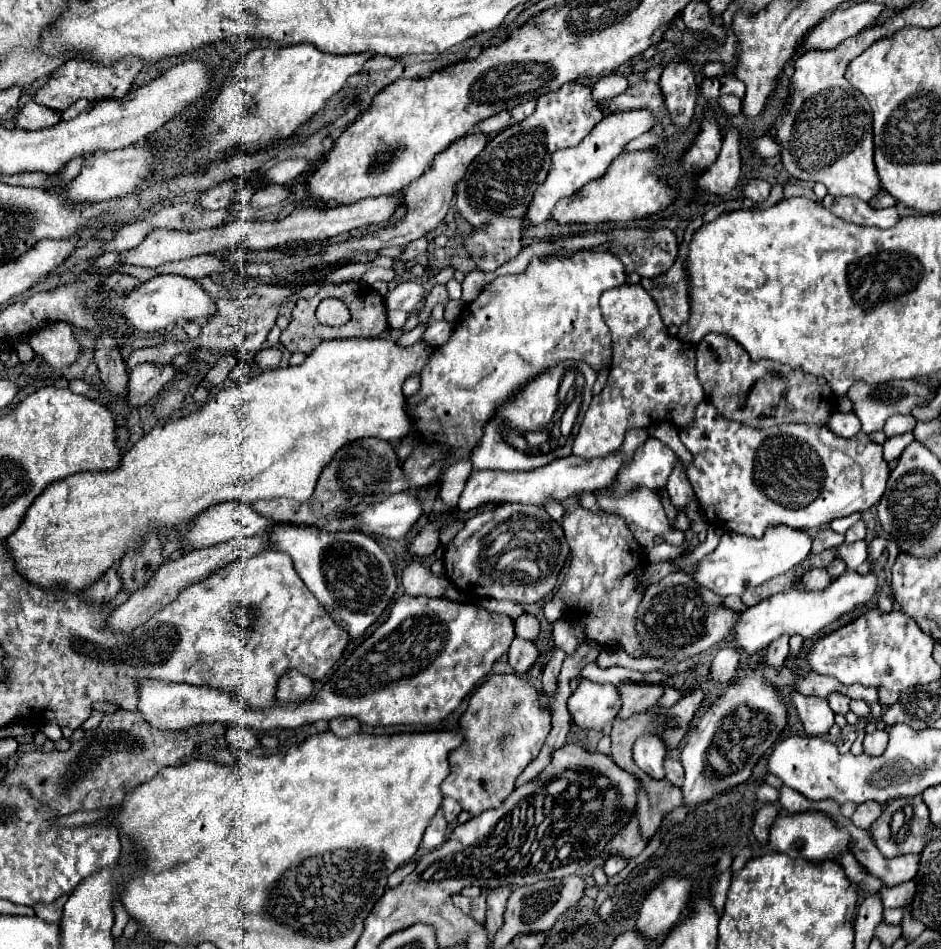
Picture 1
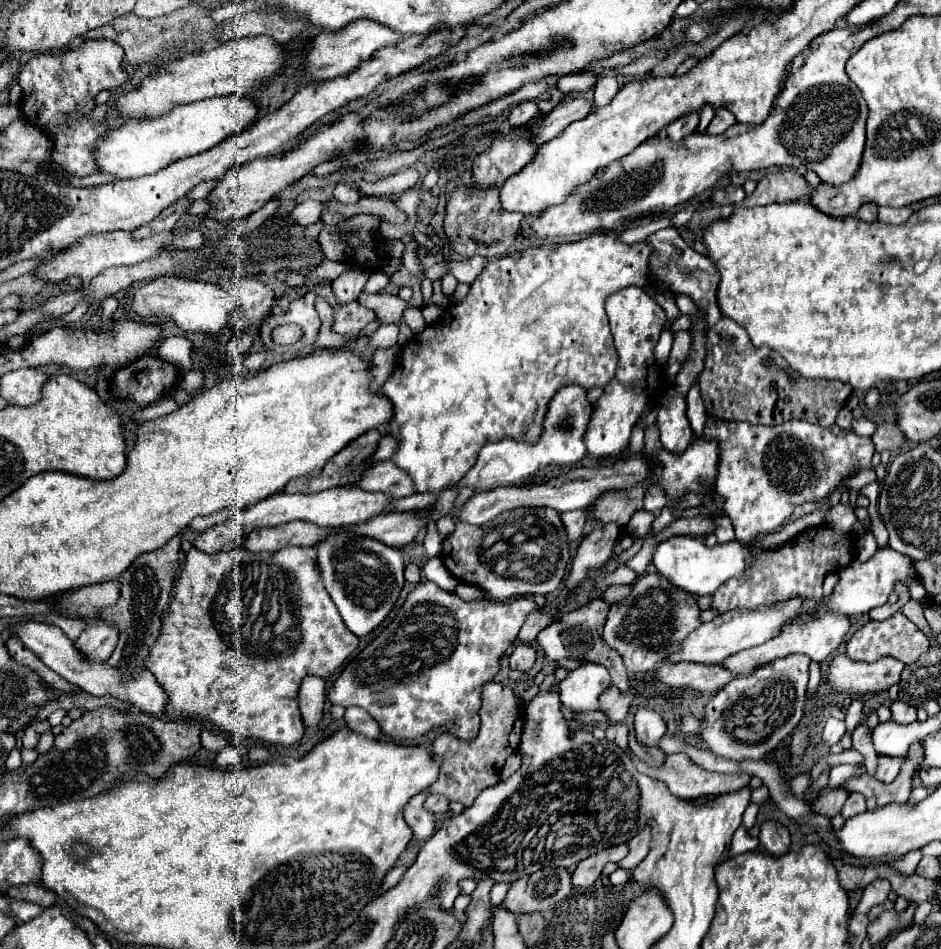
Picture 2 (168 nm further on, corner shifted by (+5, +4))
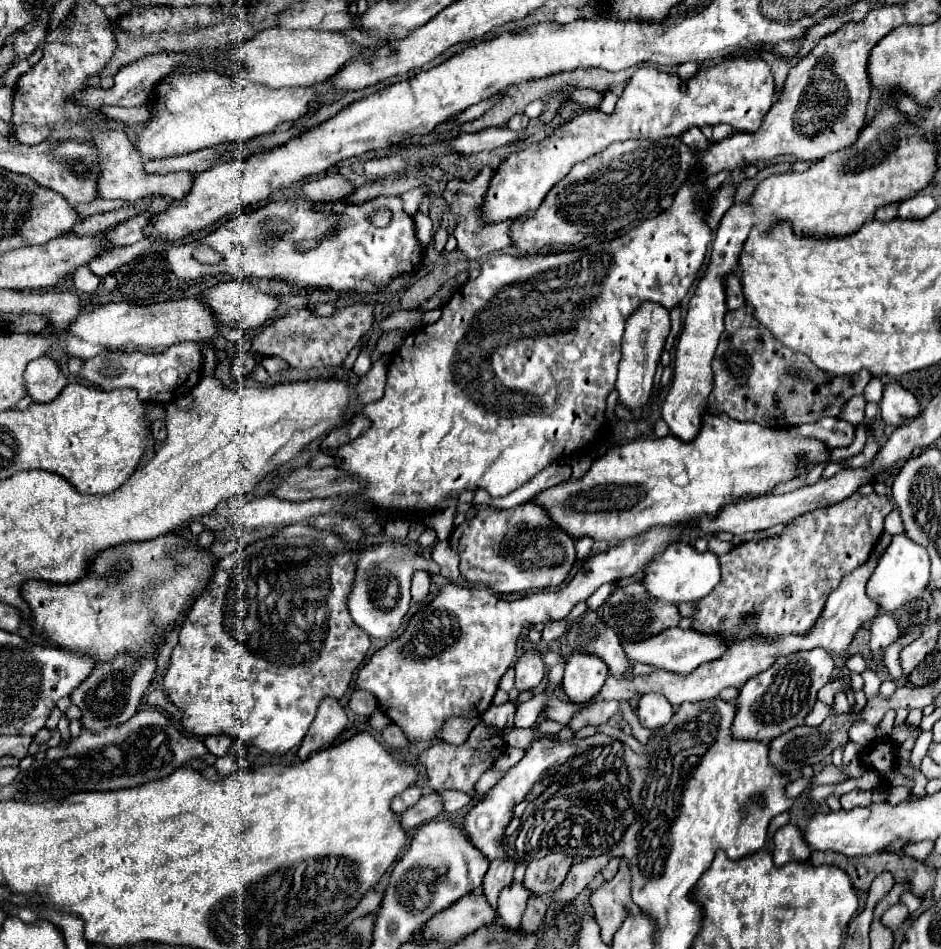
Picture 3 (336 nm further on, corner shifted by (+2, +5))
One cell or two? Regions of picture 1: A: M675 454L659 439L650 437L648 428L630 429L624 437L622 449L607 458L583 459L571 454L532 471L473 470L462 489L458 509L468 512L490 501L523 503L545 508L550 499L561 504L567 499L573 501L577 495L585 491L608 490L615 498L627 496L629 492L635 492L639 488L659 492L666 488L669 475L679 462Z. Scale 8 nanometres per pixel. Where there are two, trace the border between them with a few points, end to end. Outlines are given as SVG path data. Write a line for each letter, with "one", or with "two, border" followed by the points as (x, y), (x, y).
A: two, border (649, 437), (632, 453), (606, 489)

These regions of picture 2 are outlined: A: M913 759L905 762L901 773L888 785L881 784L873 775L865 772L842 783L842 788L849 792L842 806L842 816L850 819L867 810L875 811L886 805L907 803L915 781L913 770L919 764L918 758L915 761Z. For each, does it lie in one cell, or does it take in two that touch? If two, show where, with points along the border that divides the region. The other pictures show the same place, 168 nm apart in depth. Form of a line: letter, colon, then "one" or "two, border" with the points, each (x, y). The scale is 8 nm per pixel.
A: two, border (849, 792), (859, 792), (864, 798), (867, 809)

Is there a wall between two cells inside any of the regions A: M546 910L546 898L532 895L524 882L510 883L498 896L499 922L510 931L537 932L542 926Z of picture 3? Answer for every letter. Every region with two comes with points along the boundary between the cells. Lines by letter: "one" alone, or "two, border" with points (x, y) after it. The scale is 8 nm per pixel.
A: two, border (531, 894), (527, 898), (521, 914), (520, 930)

